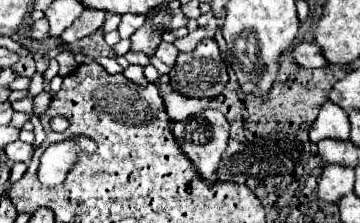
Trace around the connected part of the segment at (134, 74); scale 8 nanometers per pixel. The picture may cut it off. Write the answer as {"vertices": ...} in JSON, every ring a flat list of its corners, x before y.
{"vertices":[[129,66,123,74,125,74,125,78,127,78,127,80,131,80,133,84,137,84,137,86,141,86,141,88,149,84,149,80,145,78,145,74,143,74,143,68,141,68,141,66]]}

